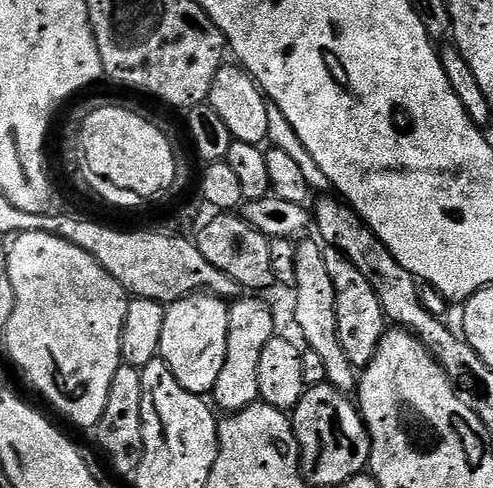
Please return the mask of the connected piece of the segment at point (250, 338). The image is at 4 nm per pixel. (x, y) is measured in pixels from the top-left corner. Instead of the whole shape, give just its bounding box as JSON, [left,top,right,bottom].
[210,296,277,412]

